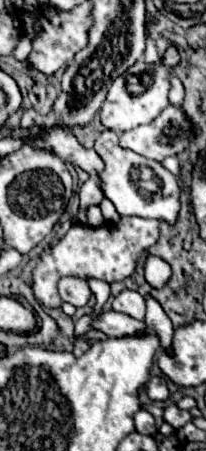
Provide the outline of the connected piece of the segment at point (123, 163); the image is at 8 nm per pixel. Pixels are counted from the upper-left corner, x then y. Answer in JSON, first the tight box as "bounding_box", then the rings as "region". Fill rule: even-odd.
{"bounding_box":[95,130,181,226],"region":[[[103,130],[101,136],[95,140],[97,154],[103,158],[105,162],[105,170],[101,172],[101,180],[103,180],[103,192],[105,196],[115,204],[117,212],[121,216],[139,216],[139,218],[153,218],[153,220],[161,220],[161,222],[169,222],[169,226],[173,226],[173,222],[177,222],[177,210],[181,210],[181,202],[179,202],[179,184],[177,178],[167,172],[159,162],[143,158],[131,150],[125,150],[119,146],[119,136],[113,130]],[[151,178],[159,178],[161,182],[161,190],[157,194],[143,194],[139,182],[143,180],[151,180]]]}

